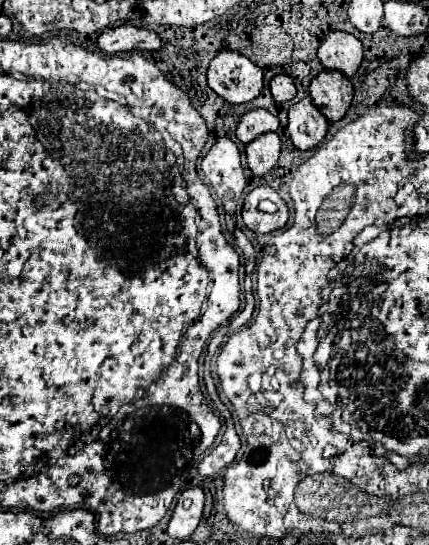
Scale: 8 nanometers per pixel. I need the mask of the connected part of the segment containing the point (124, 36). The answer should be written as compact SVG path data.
M121 25L115 29L105 29L95 45L99 51L115 55L121 51L157 51L161 49L161 39L153 31Z

